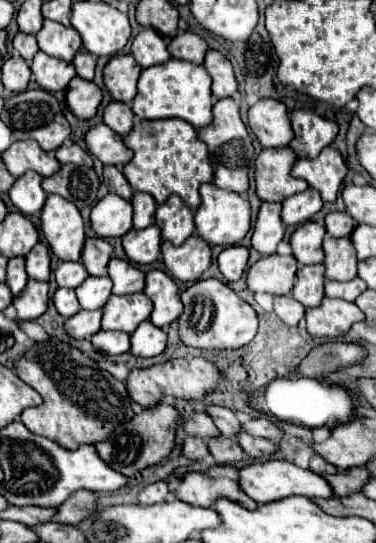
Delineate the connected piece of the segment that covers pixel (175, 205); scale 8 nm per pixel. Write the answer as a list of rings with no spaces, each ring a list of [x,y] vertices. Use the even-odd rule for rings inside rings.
[[[170,195],[166,203],[156,209],[156,225],[160,227],[164,239],[174,245],[182,245],[182,241],[194,233],[194,213],[178,195]]]

